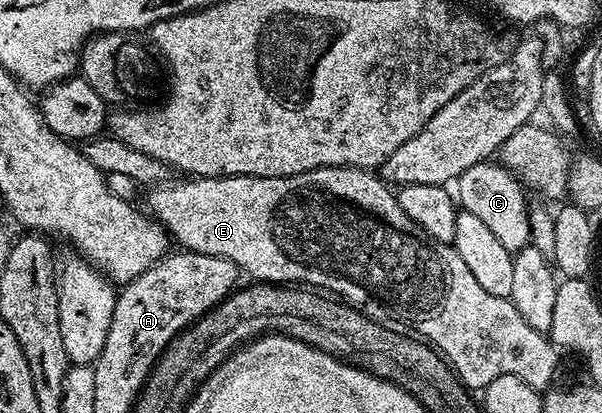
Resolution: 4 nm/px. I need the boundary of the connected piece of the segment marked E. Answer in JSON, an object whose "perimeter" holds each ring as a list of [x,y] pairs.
{"perimeter":[[[322,166],[309,172],[294,174],[288,178],[254,178],[253,176],[237,176],[236,178],[200,178],[198,176],[188,177],[187,182],[175,182],[160,185],[152,189],[147,198],[151,205],[150,213],[156,222],[167,231],[172,239],[180,242],[184,251],[193,254],[208,254],[209,256],[221,256],[225,260],[233,260],[248,279],[258,280],[263,284],[302,284],[307,288],[318,288],[336,299],[342,300],[348,306],[359,310],[369,320],[379,322],[383,326],[392,328],[399,327],[407,332],[414,332],[424,342],[435,347],[444,358],[451,364],[452,370],[459,375],[464,386],[472,392],[482,391],[497,376],[517,376],[517,380],[525,380],[529,388],[543,392],[552,385],[551,369],[555,366],[555,353],[557,347],[544,331],[537,328],[529,328],[525,324],[525,316],[517,312],[510,298],[493,296],[493,292],[485,292],[481,284],[474,278],[473,272],[469,272],[465,260],[455,251],[454,245],[446,242],[438,242],[436,238],[430,238],[425,231],[401,208],[396,191],[380,177],[378,173],[371,170],[358,170],[355,166]]]}

